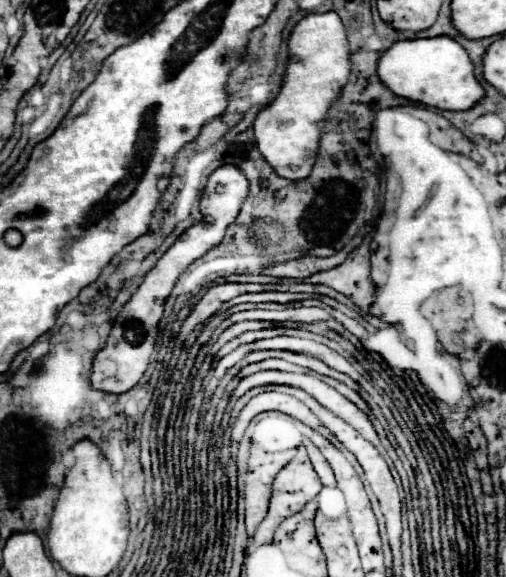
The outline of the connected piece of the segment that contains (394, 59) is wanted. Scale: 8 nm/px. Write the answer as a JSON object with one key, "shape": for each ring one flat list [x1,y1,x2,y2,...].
{"shape":[[450,36,394,42,378,62,380,80,398,96,440,110,470,110,486,98,468,52]]}

